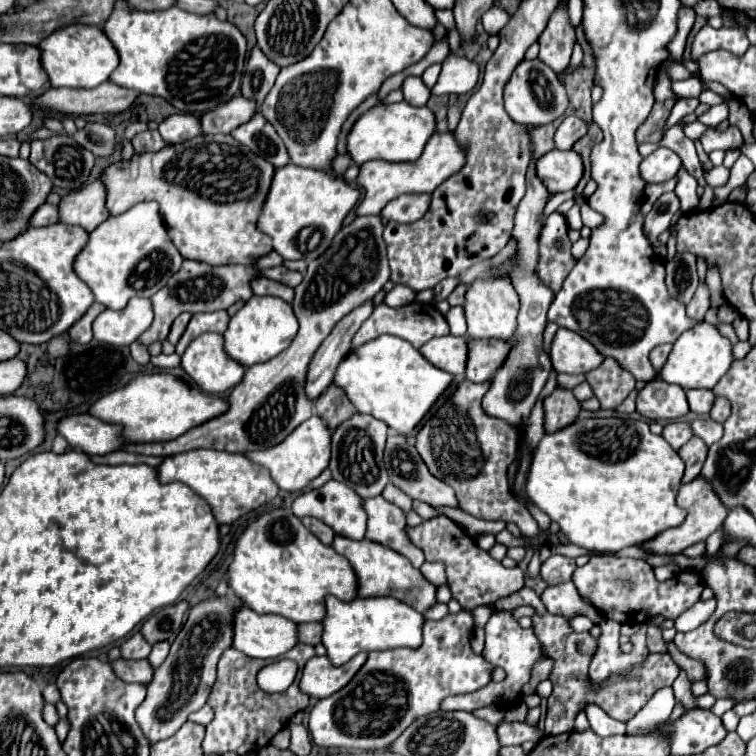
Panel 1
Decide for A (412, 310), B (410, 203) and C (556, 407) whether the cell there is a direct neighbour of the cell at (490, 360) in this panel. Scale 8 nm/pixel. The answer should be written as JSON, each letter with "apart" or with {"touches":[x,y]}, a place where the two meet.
{"A":"apart","B":"apart","C":"apart"}

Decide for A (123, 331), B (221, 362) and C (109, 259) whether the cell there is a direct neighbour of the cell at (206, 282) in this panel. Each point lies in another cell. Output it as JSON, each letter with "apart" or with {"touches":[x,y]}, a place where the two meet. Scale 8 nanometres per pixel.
{"A":{"touches":[151,322]},"B":"apart","C":{"touches":[169,279]}}

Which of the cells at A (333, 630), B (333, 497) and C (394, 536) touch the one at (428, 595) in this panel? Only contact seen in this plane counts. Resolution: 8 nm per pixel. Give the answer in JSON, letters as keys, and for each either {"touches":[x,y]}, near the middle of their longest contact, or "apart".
{"A":{"touches":[393,597]},"B":{"touches":[349,538]},"C":{"touches":[393,551]}}

